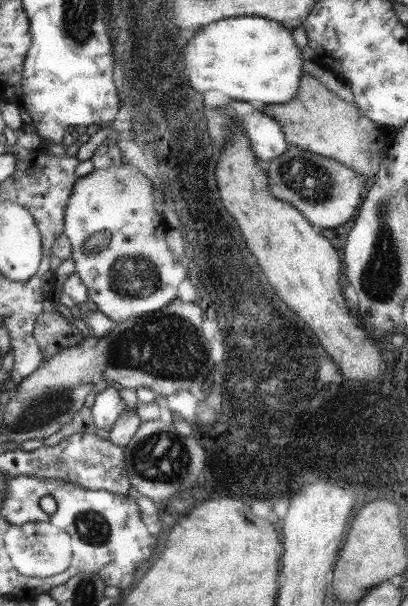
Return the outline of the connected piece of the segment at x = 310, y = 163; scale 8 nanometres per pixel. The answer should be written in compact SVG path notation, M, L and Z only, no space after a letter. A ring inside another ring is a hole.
M289 145L284 154L269 162L267 175L269 194L296 207L309 223L319 228L335 228L341 222L347 222L361 204L359 190L363 178L357 172L345 168L336 160L300 150L294 145Z

